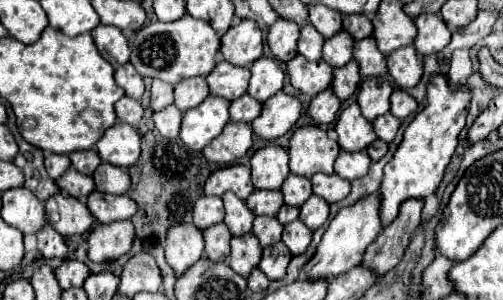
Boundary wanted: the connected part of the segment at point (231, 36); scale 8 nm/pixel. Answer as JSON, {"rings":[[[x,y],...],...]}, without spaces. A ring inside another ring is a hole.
{"rings":[[[242,19],[240,25],[230,27],[222,37],[220,51],[232,65],[248,67],[254,63],[262,55],[262,31],[256,21]]]}

